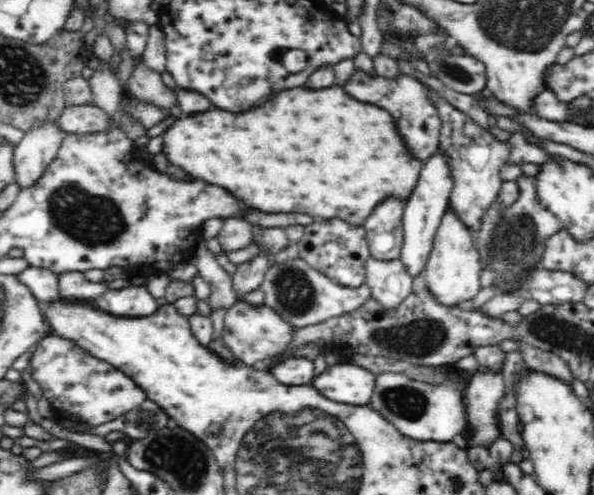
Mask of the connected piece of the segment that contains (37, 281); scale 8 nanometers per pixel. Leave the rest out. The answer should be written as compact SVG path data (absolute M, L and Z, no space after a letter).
M29 266L17 276L19 281L31 289L41 304L42 312L49 310L49 305L47 305L49 302L62 298L61 293L59 293L58 276L49 270Z

